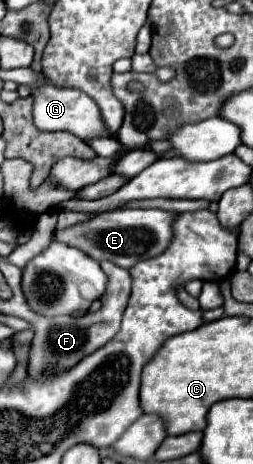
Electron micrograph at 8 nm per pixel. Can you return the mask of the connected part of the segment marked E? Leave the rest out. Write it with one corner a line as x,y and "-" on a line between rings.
115,209
115,211
103,211
95,213
87,221
81,221
77,225
71,225
67,229
55,231
53,239
71,247
81,249
95,261
111,261
123,269
129,269
137,261
151,259
159,253
163,253
173,237
171,223
175,219
175,213
163,211
163,209

